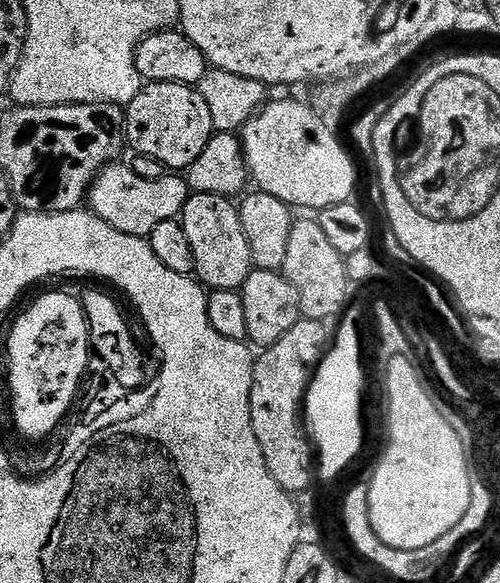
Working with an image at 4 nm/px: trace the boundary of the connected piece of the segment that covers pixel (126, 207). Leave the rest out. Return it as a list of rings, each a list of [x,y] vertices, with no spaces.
[[[115,161],[103,167],[102,172],[94,179],[88,194],[88,207],[95,215],[108,221],[108,225],[120,229],[120,233],[149,237],[156,225],[164,225],[164,221],[172,221],[181,216],[191,194],[190,184],[181,174],[168,173],[164,177],[156,177],[156,181],[147,181],[145,177],[136,177],[133,166],[126,164],[125,167],[122,161]]]

